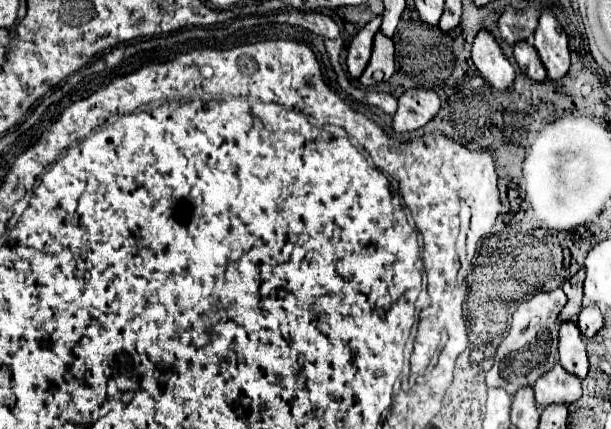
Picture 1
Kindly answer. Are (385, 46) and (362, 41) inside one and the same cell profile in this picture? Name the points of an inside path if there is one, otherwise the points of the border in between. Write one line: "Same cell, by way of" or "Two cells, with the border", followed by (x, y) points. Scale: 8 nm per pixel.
Two cells, with the border (357, 81), (357, 79), (362, 75), (362, 72), (364, 72), (364, 70), (366, 69), (368, 62), (370, 61), (373, 39), (379, 31)

